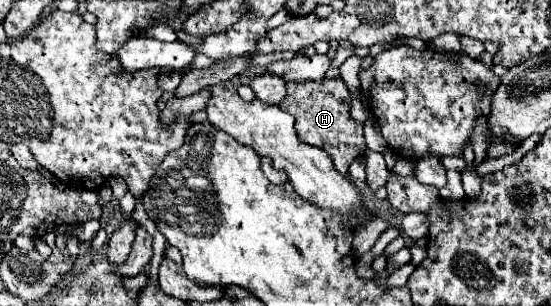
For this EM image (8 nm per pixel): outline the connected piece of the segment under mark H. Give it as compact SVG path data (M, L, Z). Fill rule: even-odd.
M340 77L322 79L322 81L288 81L286 95L280 101L280 109L294 115L296 129L302 141L326 149L334 157L334 167L340 173L348 173L348 167L354 159L366 153L364 125L350 115L350 91L346 89Z

